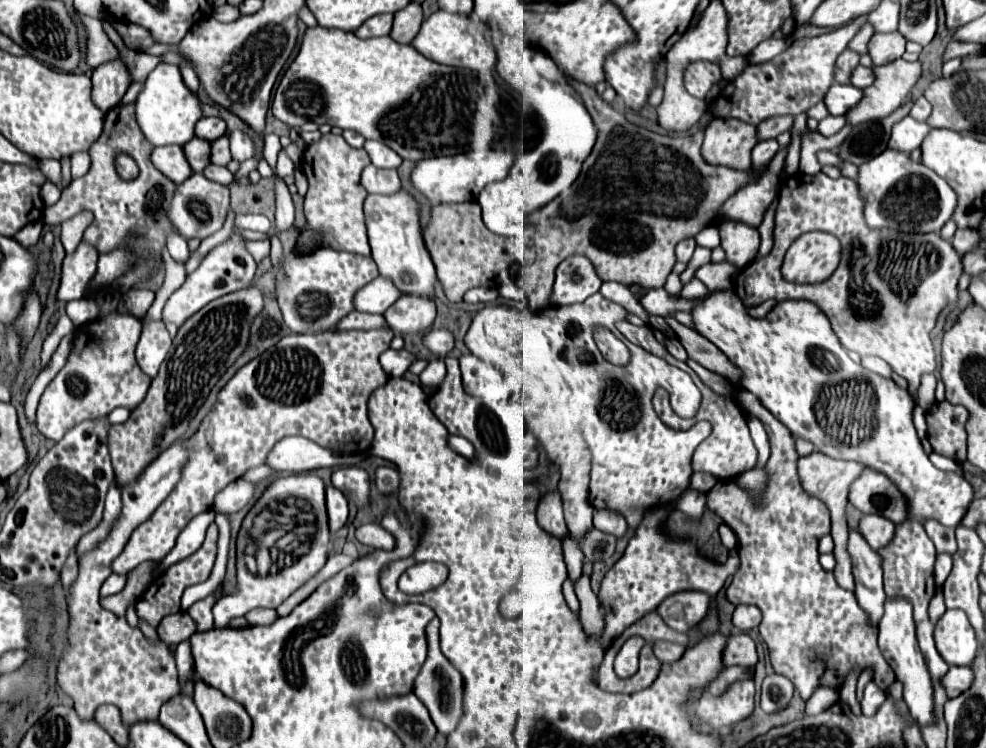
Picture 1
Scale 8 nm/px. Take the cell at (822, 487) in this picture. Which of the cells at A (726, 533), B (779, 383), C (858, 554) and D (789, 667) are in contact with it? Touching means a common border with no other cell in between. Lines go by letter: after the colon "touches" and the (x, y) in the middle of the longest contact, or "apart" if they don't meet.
A: apart
B: touches (839, 458)
C: touches (850, 560)
D: touches (813, 495)

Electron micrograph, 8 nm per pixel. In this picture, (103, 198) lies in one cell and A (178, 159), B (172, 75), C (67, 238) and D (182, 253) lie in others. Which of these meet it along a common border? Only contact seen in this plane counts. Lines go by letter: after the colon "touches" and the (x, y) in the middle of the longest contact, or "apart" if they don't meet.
A: touches (159, 169)
B: touches (140, 128)
C: touches (77, 215)
D: touches (168, 236)

